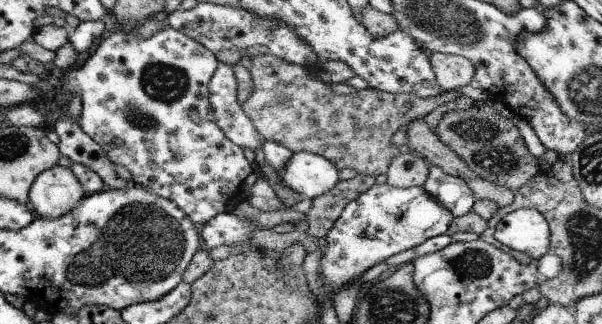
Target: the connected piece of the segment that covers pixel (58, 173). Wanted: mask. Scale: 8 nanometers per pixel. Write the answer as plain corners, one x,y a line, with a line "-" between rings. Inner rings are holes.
55,164
33,180
25,206
35,218
55,219
68,214
84,196
70,170

